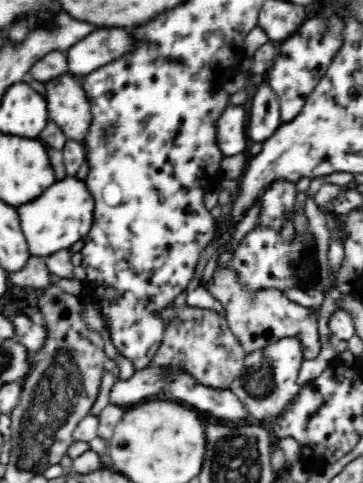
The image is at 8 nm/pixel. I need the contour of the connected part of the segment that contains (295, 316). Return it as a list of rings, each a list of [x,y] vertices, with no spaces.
[[[231,267],[216,275],[208,283],[208,290],[226,309],[227,317],[225,319],[247,353],[280,340],[282,336],[297,336],[302,343],[303,357],[307,361],[311,361],[320,354],[322,344],[320,343],[316,309],[304,308],[296,302],[290,302],[287,296],[283,296],[276,290],[260,290],[258,294],[247,294],[243,290],[242,283],[234,277]]]

